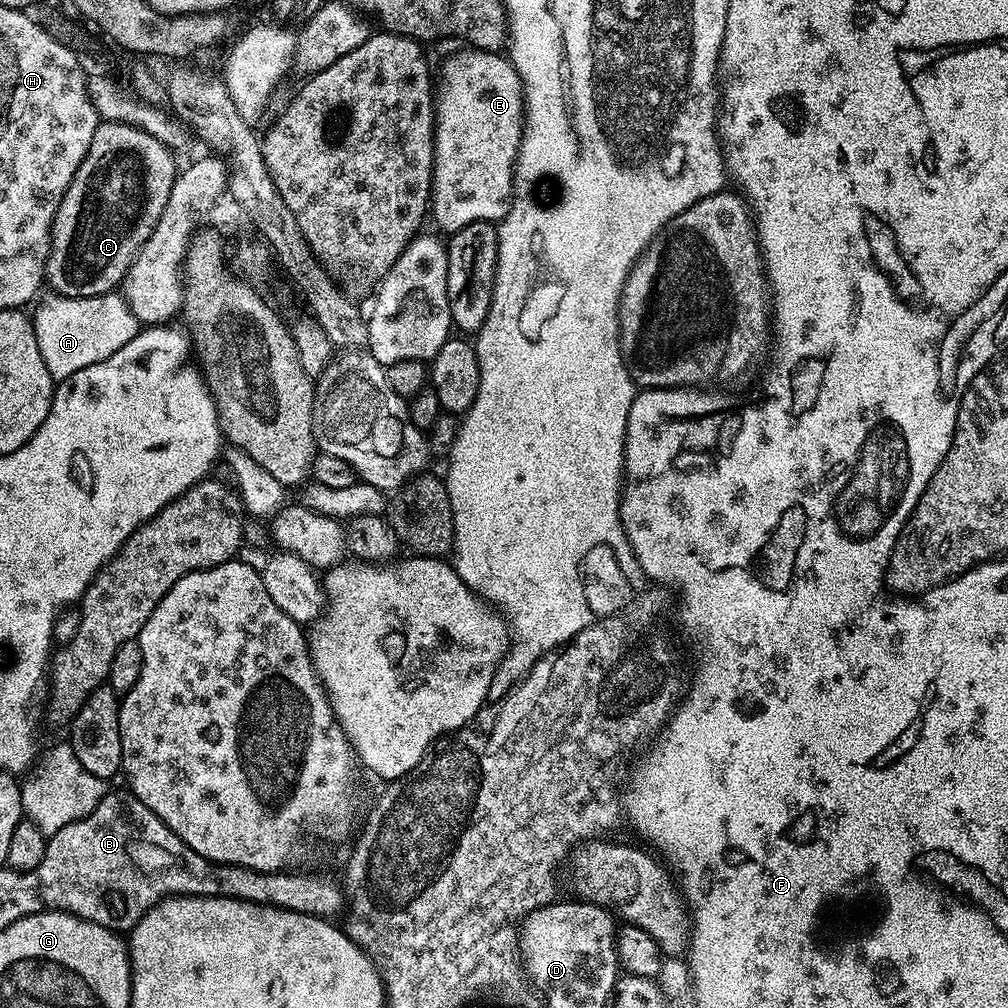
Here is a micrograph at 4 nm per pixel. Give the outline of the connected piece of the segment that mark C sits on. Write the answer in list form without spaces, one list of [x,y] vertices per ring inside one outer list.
[[[101,122],[96,125],[94,130],[94,138],[90,142],[90,150],[86,150],[86,158],[82,158],[82,162],[78,166],[78,170],[74,174],[74,178],[70,182],[70,186],[64,191],[62,202],[58,206],[58,210],[54,214],[54,222],[52,223],[52,241],[50,242],[50,254],[48,261],[44,267],[44,275],[46,284],[57,296],[105,296],[107,292],[116,292],[123,285],[127,278],[127,272],[131,268],[137,254],[142,250],[143,243],[150,238],[154,232],[154,228],[158,225],[158,220],[162,217],[162,212],[166,207],[167,199],[170,198],[171,187],[174,186],[178,175],[178,167],[176,168],[176,160],[173,149],[168,148],[158,139],[151,137],[150,134],[142,129],[135,128],[132,125],[115,124]]]

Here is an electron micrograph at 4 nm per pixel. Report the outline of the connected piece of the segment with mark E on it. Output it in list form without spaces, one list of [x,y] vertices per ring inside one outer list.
[[[465,46],[461,52],[446,57],[440,64],[440,81],[438,78],[434,84],[434,115],[436,117],[436,128],[432,132],[434,158],[432,159],[430,220],[433,220],[441,228],[439,231],[444,234],[462,230],[462,226],[468,226],[470,222],[478,222],[479,220],[498,222],[502,220],[508,212],[508,205],[512,199],[512,168],[516,165],[520,136],[524,133],[524,87],[520,85],[520,79],[511,60],[508,59],[507,55],[500,52],[487,52],[484,48],[473,48],[471,46]]]

